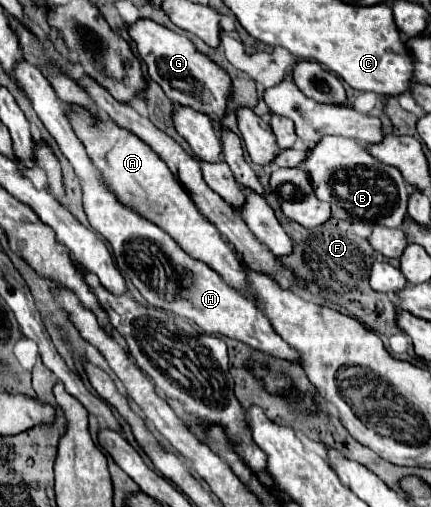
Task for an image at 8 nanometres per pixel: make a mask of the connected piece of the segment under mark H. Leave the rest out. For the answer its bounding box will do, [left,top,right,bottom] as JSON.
[16,61,300,363]

